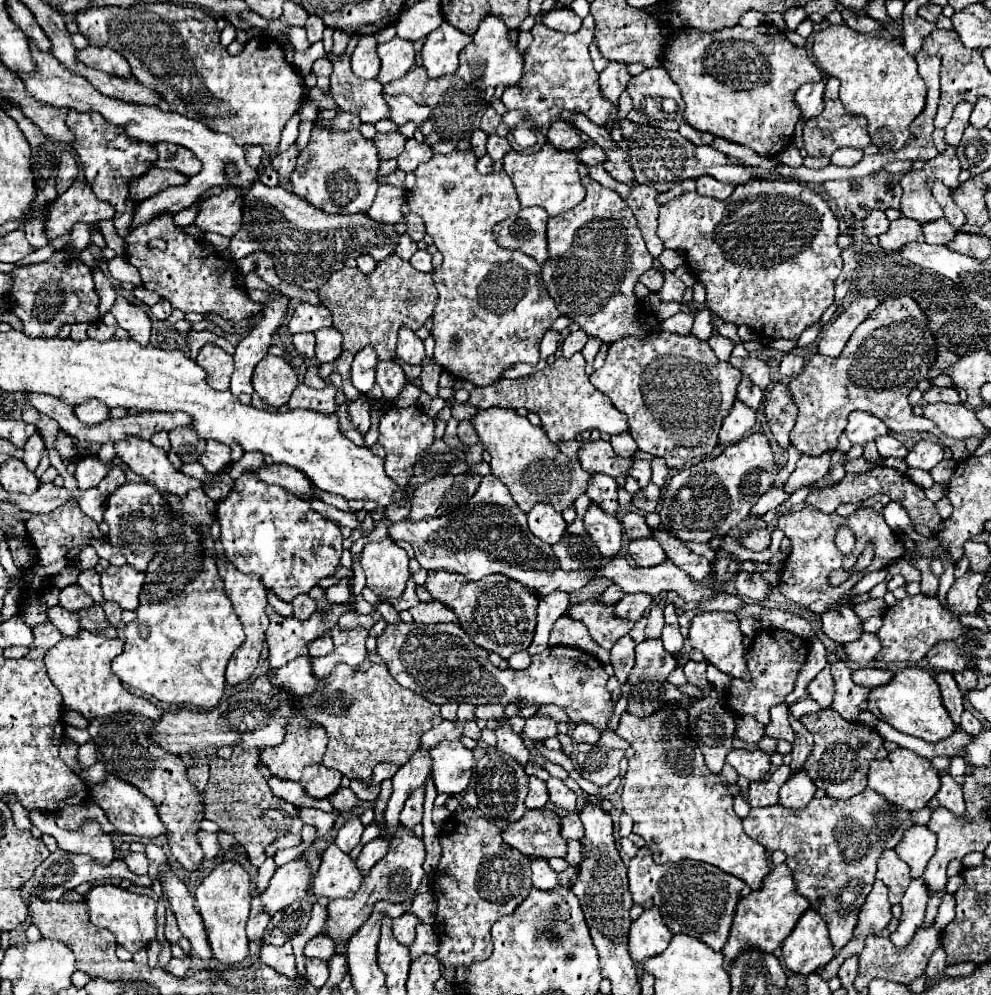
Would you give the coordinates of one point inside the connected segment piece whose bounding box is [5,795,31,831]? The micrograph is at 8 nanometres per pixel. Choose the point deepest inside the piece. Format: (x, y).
(20, 815)

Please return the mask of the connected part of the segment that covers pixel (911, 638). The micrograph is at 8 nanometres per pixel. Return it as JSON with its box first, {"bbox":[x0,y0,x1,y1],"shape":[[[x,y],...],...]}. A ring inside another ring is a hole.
{"bbox":[877,593,965,661],"shape":[[[923,593],[907,595],[905,599],[897,601],[893,607],[887,607],[883,611],[883,627],[877,631],[883,643],[879,661],[919,661],[929,653],[935,643],[945,639],[957,639],[963,631],[965,629],[961,627],[959,617],[945,609],[937,597],[927,597]]]}

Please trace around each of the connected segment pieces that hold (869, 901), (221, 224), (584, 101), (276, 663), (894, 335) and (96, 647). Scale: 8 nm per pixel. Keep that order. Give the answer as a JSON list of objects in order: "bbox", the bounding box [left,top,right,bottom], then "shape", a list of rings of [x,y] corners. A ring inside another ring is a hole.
[{"bbox":[819,881,893,979],"shape":[[[875,881],[871,893],[867,895],[861,911],[859,911],[859,921],[857,921],[857,927],[855,927],[855,933],[853,933],[853,939],[843,947],[841,953],[837,953],[819,973],[825,977],[825,979],[831,979],[833,975],[837,975],[841,963],[849,957],[849,955],[857,955],[861,949],[863,949],[863,943],[867,939],[867,935],[877,935],[881,933],[887,923],[893,919],[891,915],[891,903],[887,899],[887,893],[889,893],[889,887],[883,883],[883,881]]]},{"bbox":[195,189,241,237],"shape":[[[225,189],[213,197],[201,197],[195,217],[199,233],[219,233],[223,237],[235,235],[241,223],[241,195],[235,189]]]},{"bbox":[501,13,619,129],"shape":[[[589,13],[583,19],[579,33],[573,33],[573,35],[557,33],[545,27],[543,23],[537,23],[531,29],[531,33],[533,33],[533,43],[525,51],[525,73],[521,81],[513,87],[507,87],[501,97],[507,111],[513,111],[513,109],[523,111],[525,113],[523,119],[533,123],[533,127],[537,129],[549,127],[563,109],[583,111],[597,125],[611,129],[613,123],[617,121],[619,105],[603,97],[599,87],[599,75],[591,65],[591,57],[587,49],[595,39],[593,15]]]},{"bbox":[265,603,355,669],"shape":[[[335,603],[335,605],[329,607],[327,613],[323,613],[323,611],[317,609],[317,611],[315,611],[309,619],[305,619],[305,621],[299,621],[299,619],[295,619],[295,617],[283,617],[283,615],[279,615],[279,613],[273,613],[273,615],[269,617],[269,627],[267,627],[267,631],[265,631],[265,635],[267,635],[267,645],[269,645],[269,665],[277,669],[277,667],[283,667],[283,665],[287,665],[289,661],[293,661],[293,659],[297,659],[297,657],[301,657],[301,655],[307,655],[307,645],[309,645],[309,641],[329,635],[331,629],[335,627],[335,623],[339,621],[339,617],[345,615],[345,613],[351,613],[351,611],[355,611],[355,605],[353,605],[353,603]]]},{"bbox":[789,297,969,461],"shape":[[[889,297],[881,301],[879,307],[855,329],[853,337],[837,359],[815,353],[803,371],[791,379],[789,391],[799,407],[799,417],[791,431],[791,443],[805,455],[833,451],[841,433],[845,431],[849,413],[859,409],[879,417],[899,435],[907,431],[927,431],[943,439],[957,461],[969,457],[965,443],[947,439],[943,433],[939,433],[935,423],[917,417],[907,401],[909,391],[913,391],[921,379],[927,379],[927,373],[935,361],[937,345],[929,329],[929,319],[919,303],[911,297]]]},{"bbox":[45,629,159,719],"shape":[[[81,629],[75,637],[63,637],[55,647],[51,647],[45,655],[45,667],[51,681],[63,693],[63,703],[67,709],[79,711],[85,719],[95,719],[111,713],[139,713],[151,715],[153,719],[159,715],[157,707],[133,693],[129,693],[123,683],[111,673],[109,663],[123,651],[123,641],[119,637],[109,639],[105,635],[93,635]]]}]

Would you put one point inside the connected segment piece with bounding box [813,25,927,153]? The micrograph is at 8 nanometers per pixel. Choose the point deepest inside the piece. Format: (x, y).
(879, 80)

